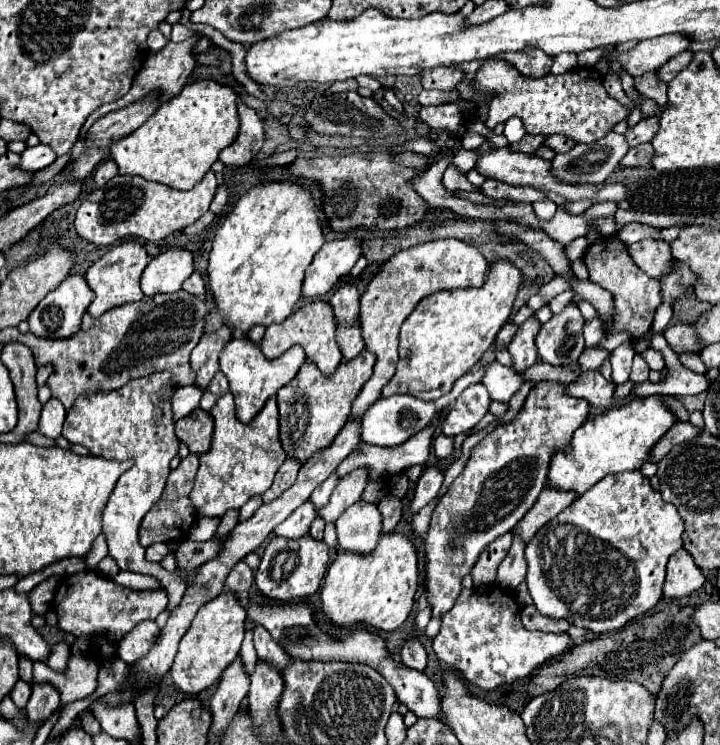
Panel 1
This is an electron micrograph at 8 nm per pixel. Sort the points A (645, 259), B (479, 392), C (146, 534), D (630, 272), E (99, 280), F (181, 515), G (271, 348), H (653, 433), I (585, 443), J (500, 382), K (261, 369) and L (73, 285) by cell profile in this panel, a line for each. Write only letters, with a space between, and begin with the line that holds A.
A
B
C F
D
E
G
H I
J
K
L

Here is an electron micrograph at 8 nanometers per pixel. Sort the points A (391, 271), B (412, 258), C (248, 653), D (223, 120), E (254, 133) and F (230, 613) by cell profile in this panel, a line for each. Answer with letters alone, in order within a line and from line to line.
A B
C
D
E
F

